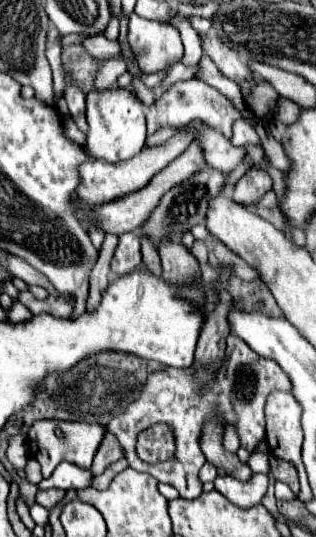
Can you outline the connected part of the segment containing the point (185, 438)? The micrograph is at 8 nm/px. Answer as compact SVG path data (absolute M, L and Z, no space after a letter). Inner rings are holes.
M232 333L228 335L226 341L228 341L228 347L226 347L228 355L226 355L220 371L216 373L216 379L206 389L198 389L194 385L194 369L168 367L164 371L152 373L148 377L146 387L142 387L140 397L134 403L130 403L122 415L114 417L108 423L108 431L118 437L120 445L130 455L136 455L136 439L138 439L140 431L144 431L156 423L164 423L164 425L172 427L174 445L176 445L174 457L160 465L144 463L146 465L144 469L148 469L146 473L150 473L158 481L170 483L172 487L176 487L180 497L184 497L184 499L196 499L202 493L202 483L198 479L198 471L200 471L200 465L206 463L204 453L200 451L200 431L202 431L204 419L212 411L216 411L224 419L226 425L234 423L238 427L242 447L252 453L254 447L258 445L258 441L262 441L266 437L266 431L264 431L266 397L274 389L278 389L278 391L292 389L288 375L272 359L260 357L240 337L236 337Z

